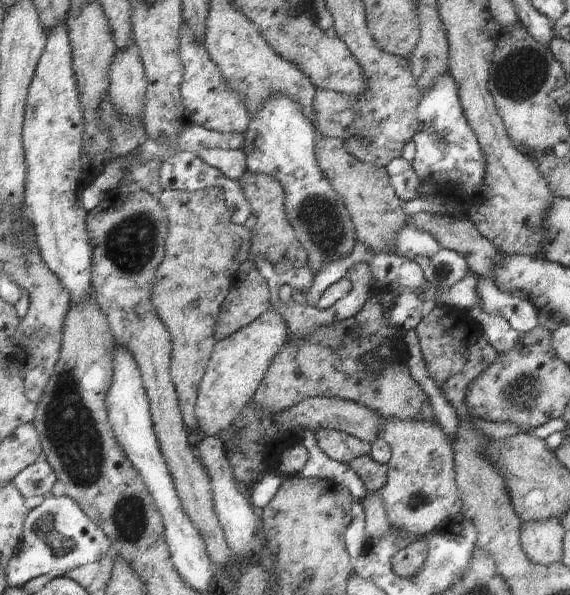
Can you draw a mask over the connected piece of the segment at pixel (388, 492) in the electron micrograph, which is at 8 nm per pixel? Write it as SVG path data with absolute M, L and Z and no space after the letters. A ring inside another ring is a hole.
M382 418L380 437L392 450L391 460L386 464L386 483L379 491L391 526L403 530L405 534L421 537L430 533L443 519L462 510L462 498L454 469L454 450L437 422Z

